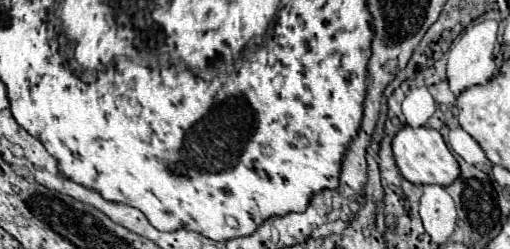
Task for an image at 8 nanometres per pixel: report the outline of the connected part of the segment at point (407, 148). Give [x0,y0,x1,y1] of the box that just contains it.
[392,126,460,186]

